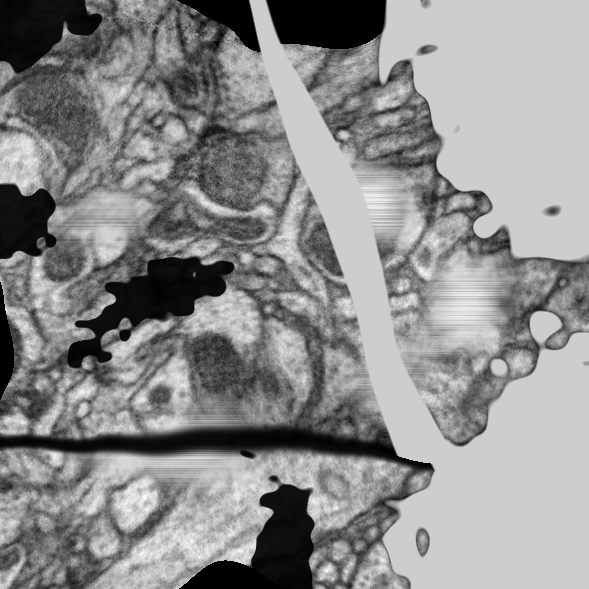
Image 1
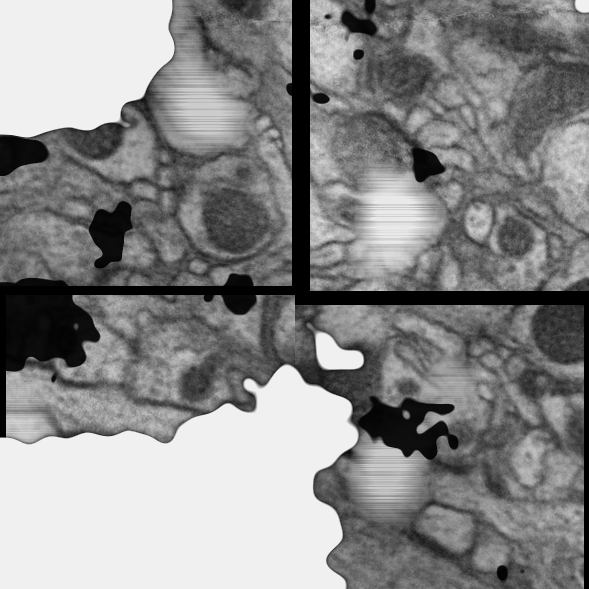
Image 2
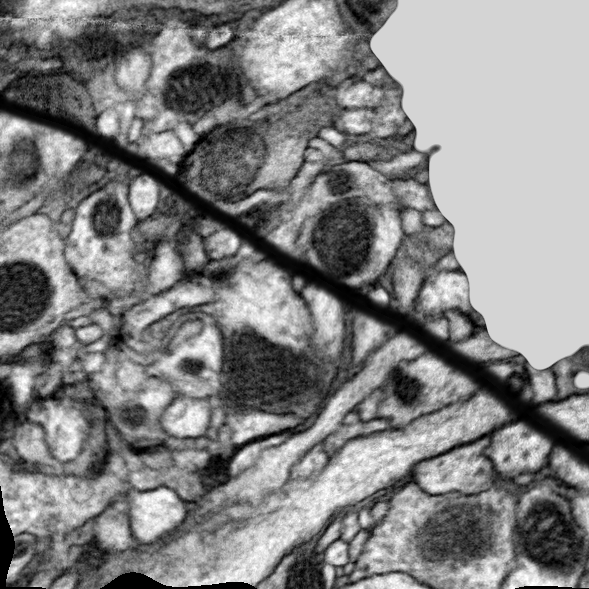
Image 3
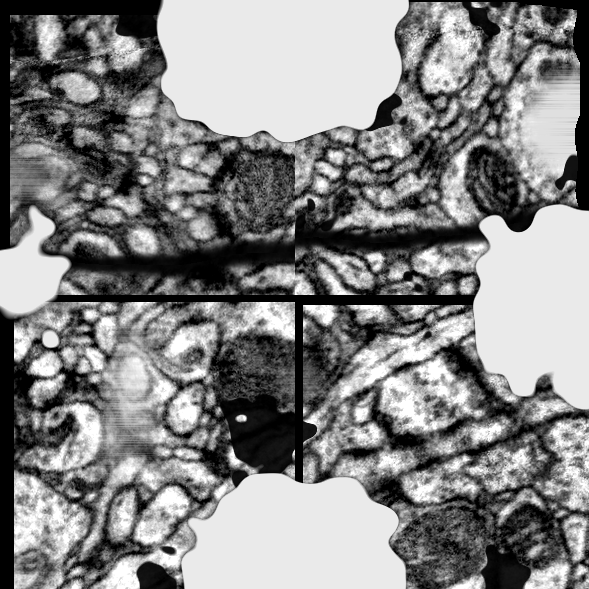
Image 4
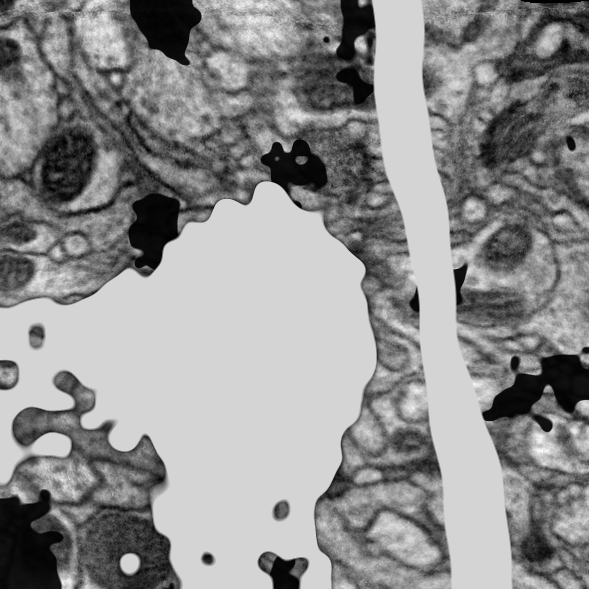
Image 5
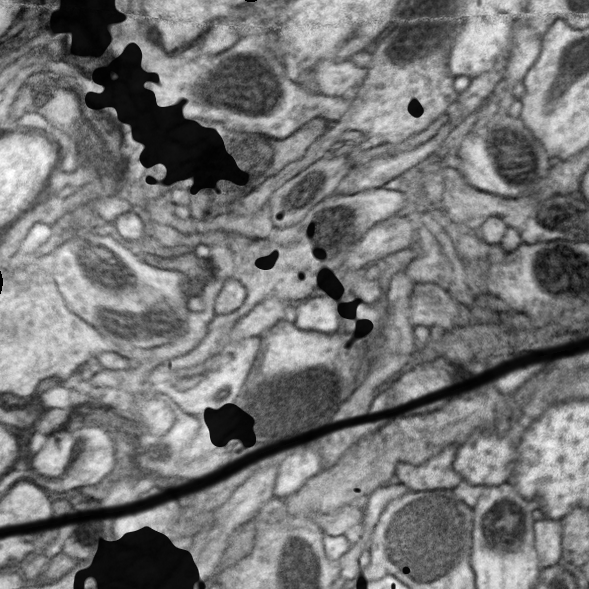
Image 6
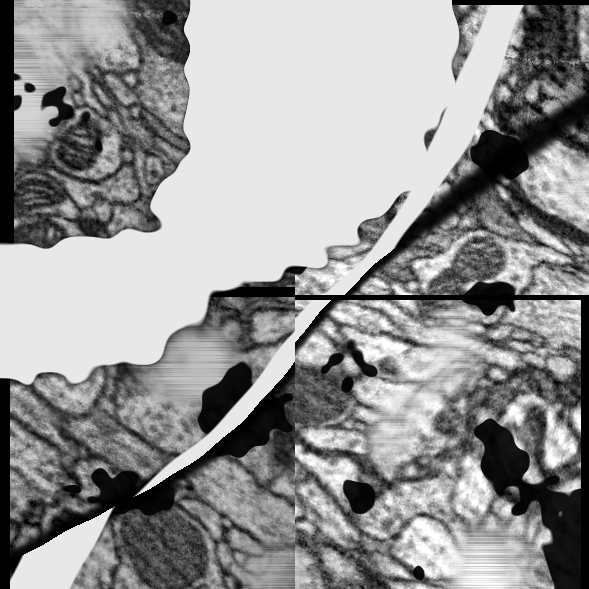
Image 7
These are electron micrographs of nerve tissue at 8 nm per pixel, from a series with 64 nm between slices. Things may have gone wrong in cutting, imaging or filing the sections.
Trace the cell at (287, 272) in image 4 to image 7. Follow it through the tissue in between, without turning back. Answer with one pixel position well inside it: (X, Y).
(374, 322)

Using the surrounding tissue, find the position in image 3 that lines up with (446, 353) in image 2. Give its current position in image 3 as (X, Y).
(143, 327)

